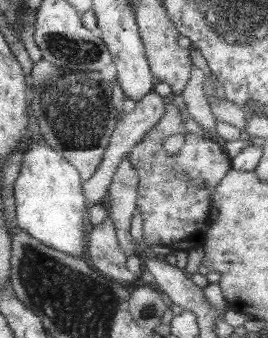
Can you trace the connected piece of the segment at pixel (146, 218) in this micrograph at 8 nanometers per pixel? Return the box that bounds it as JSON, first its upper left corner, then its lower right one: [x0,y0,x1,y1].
[129,103,229,252]

